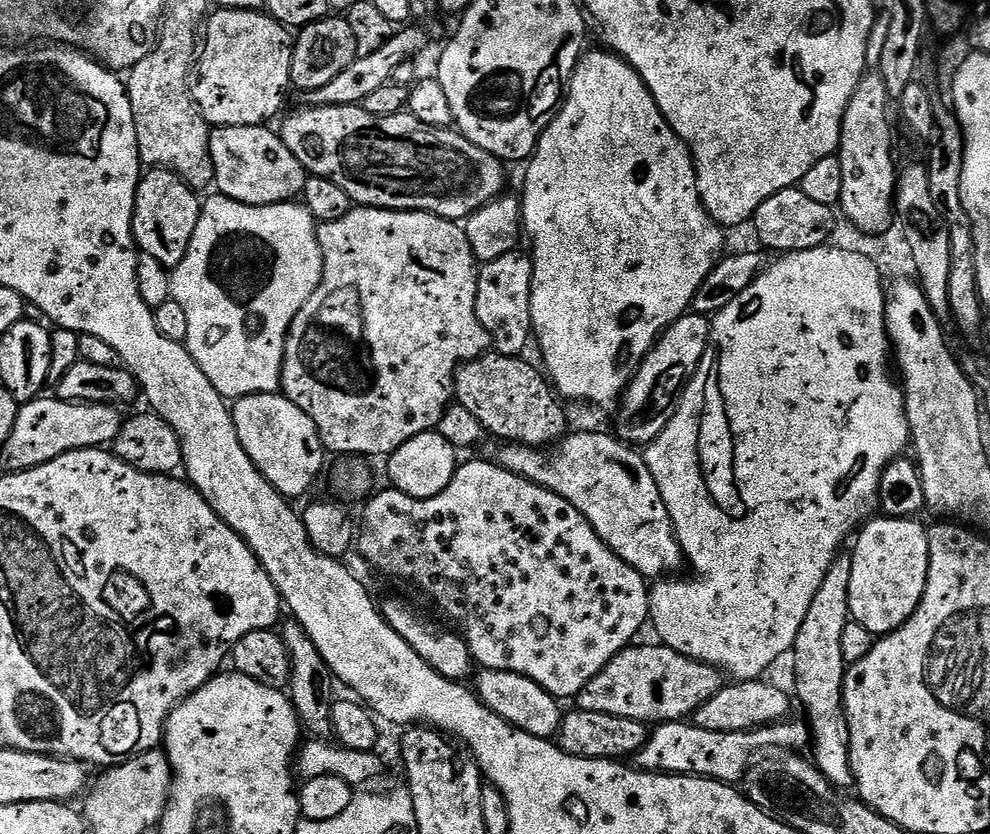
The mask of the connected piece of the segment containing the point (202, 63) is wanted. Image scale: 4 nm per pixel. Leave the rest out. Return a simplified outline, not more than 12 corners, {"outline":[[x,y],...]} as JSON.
{"outline":[[216,8],[190,84],[209,125],[267,125],[293,33]]}

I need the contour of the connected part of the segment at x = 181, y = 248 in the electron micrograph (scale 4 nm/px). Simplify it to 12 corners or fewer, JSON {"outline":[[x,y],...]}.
{"outline":[[170,170],[136,187],[137,249],[177,268],[202,200]]}

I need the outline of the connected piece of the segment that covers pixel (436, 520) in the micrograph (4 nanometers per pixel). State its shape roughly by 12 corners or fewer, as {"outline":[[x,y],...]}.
{"outline":[[461,463],[358,552],[481,669],[579,697],[650,584],[549,488]]}

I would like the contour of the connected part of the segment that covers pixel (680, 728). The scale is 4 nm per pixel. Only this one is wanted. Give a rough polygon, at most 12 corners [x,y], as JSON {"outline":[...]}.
{"outline":[[785,718],[751,732],[655,725],[634,757],[645,772],[743,781],[759,748],[804,750]]}

